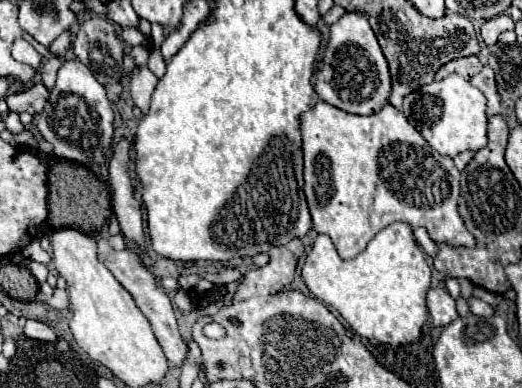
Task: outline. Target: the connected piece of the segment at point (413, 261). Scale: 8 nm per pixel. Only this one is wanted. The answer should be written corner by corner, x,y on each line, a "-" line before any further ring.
403,222
383,228
353,260
341,260
331,238
319,234
305,258
301,276
315,298
337,310
367,340
377,340
391,348
405,346
419,340
421,328
429,320
425,294
431,282
431,268
411,228

